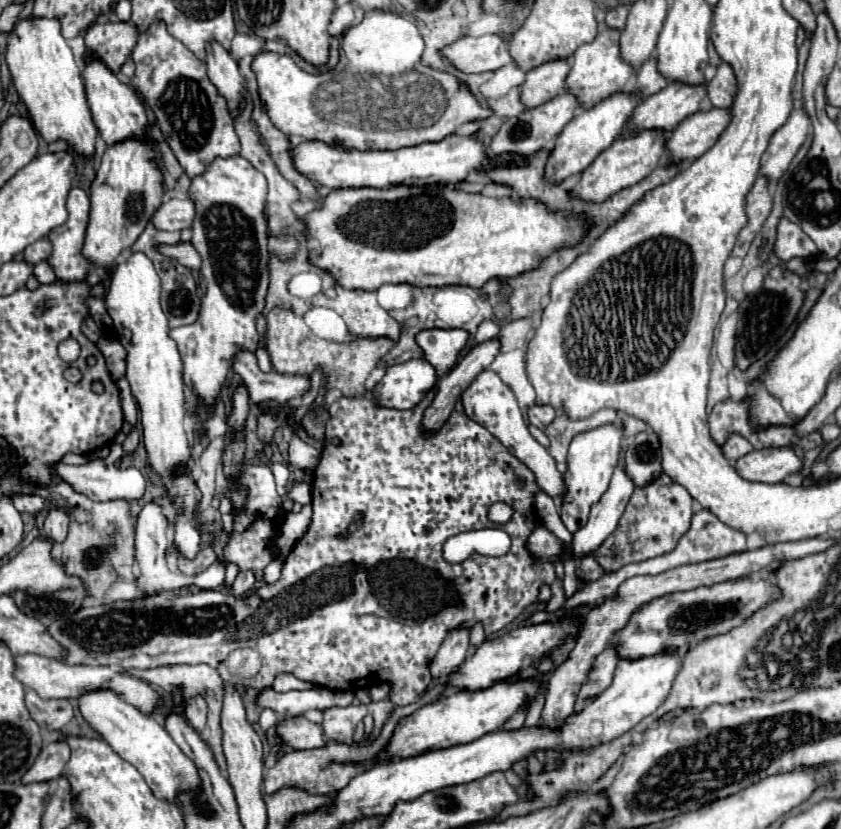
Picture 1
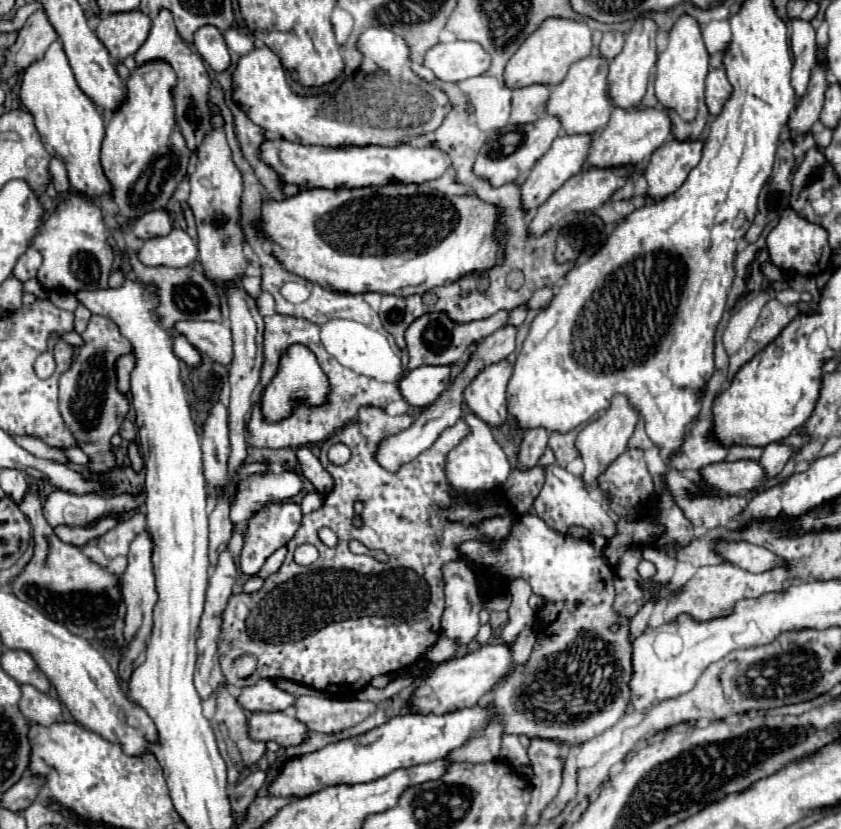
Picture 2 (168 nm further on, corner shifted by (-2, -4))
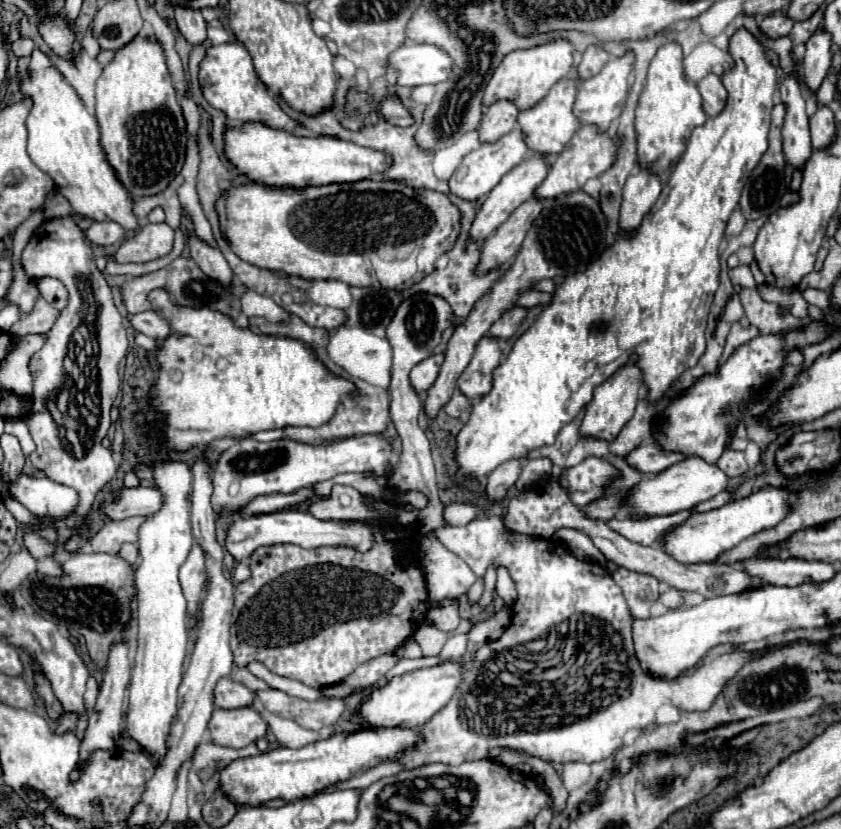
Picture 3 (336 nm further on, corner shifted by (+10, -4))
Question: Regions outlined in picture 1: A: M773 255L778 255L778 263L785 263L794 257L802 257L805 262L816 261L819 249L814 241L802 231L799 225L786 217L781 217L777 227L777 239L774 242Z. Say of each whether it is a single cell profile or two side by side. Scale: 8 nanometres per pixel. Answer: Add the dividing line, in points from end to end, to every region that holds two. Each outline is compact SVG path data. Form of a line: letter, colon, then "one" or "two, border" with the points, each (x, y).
A: one

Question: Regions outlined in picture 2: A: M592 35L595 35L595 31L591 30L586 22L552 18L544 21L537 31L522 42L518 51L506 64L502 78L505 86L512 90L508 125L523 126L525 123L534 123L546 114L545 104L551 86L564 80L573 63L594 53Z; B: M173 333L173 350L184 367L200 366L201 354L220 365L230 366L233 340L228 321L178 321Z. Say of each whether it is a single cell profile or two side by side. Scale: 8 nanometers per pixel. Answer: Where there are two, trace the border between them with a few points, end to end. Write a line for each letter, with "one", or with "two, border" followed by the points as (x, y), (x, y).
A: two, border (550, 86), (548, 84), (536, 83), (512, 90)
B: two, border (174, 335), (177, 333), (181, 334), (200, 354)

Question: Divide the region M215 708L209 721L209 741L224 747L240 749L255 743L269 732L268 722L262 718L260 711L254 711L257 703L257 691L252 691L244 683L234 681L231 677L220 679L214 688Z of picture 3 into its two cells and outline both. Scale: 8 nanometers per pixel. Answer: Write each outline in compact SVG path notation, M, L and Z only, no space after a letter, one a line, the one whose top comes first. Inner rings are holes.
M231 677L220 679L214 688L215 708L241 709L257 703L257 691L252 691L244 683L234 681Z
M254 706L231 710L214 708L209 721L209 741L240 749L266 738L268 722L255 709Z

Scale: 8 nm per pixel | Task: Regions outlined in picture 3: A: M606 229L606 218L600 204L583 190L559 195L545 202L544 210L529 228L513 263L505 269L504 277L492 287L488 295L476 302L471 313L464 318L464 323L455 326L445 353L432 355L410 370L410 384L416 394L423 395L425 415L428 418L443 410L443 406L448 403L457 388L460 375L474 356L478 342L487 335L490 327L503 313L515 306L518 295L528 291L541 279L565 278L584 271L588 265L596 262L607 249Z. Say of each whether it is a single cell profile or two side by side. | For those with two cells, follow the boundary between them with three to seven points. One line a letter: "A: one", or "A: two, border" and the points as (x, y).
A: two, border (444, 353), (439, 372), (423, 396)

